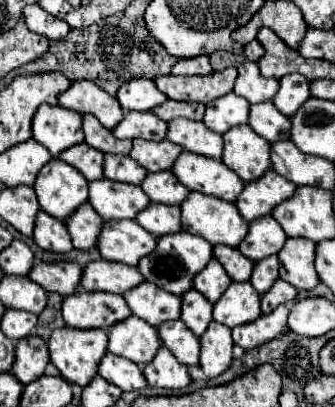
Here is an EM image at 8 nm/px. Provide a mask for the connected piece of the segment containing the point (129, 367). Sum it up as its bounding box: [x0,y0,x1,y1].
[98,351,146,391]

